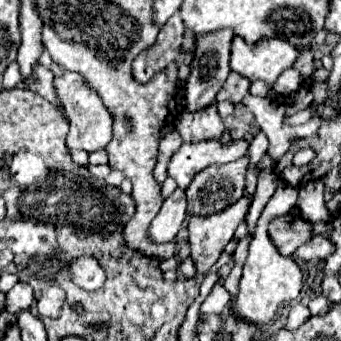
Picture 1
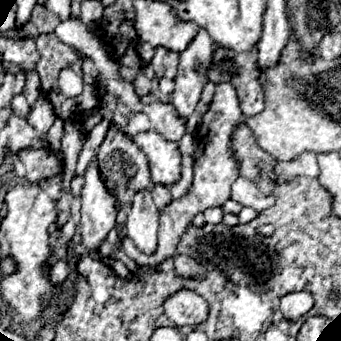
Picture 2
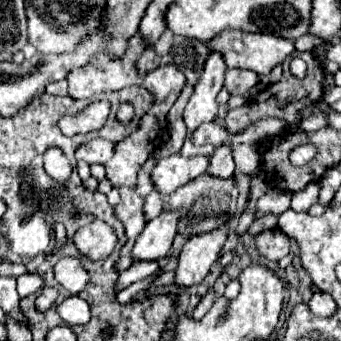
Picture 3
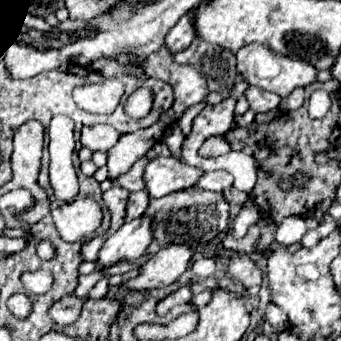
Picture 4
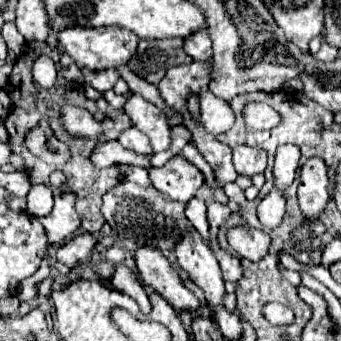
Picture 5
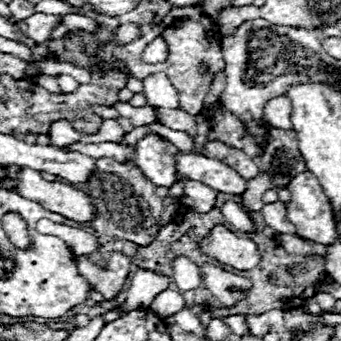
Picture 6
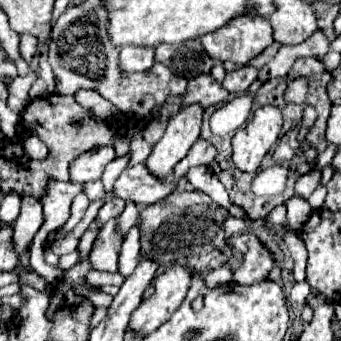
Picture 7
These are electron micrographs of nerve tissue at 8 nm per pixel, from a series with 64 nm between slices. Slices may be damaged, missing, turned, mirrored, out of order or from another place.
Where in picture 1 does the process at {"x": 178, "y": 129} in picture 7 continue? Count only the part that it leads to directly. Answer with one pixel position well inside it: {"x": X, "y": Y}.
{"x": 211, "y": 69}

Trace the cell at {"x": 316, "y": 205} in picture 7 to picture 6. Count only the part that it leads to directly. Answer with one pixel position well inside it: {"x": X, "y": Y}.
{"x": 187, "y": 321}

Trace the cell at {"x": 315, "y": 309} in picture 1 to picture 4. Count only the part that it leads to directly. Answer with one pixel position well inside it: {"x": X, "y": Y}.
{"x": 288, "y": 340}

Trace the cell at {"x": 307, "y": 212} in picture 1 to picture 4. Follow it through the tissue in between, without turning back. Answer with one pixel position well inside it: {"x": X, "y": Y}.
{"x": 290, "y": 232}

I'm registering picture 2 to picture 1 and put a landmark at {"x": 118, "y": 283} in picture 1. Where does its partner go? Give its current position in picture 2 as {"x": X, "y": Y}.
{"x": 148, "y": 293}

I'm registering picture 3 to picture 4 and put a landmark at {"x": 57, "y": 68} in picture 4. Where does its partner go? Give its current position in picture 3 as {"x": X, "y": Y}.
{"x": 35, "y": 100}

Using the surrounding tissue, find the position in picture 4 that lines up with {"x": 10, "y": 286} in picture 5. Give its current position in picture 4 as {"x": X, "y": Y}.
{"x": 296, "y": 323}

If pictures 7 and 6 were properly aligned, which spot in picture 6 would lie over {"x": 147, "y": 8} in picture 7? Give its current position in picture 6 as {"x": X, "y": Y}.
{"x": 323, "y": 110}

